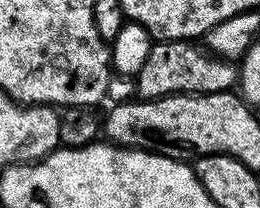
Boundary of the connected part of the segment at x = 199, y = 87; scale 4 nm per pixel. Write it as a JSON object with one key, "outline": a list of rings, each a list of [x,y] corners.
{"outline":[[[160,40],[152,43],[145,64],[133,76],[135,96],[140,100],[160,100],[184,94],[229,92],[237,84],[237,68],[232,61],[208,52],[202,43],[190,40]]]}

